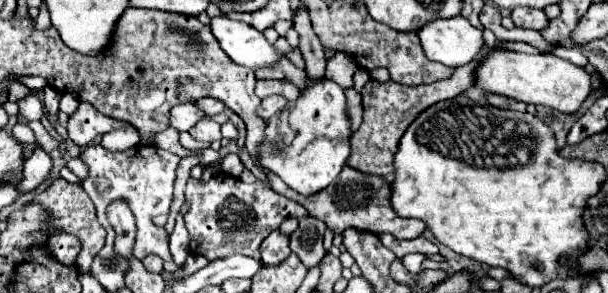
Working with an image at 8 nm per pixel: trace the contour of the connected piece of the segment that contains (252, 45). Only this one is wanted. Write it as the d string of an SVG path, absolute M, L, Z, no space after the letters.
M217 16L211 20L211 30L225 54L235 60L235 64L257 70L271 68L281 58L275 46L269 44L259 30L245 22L235 22L225 16Z

